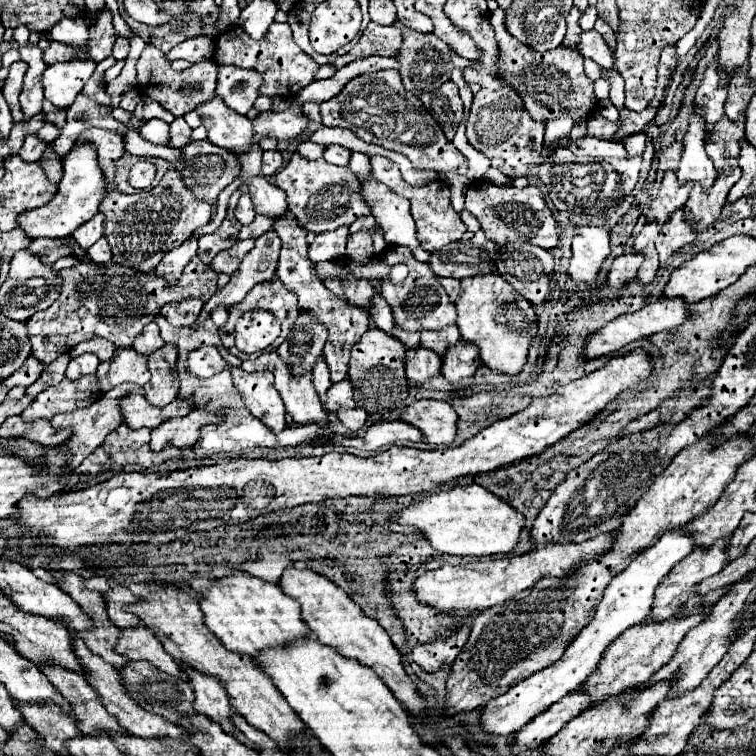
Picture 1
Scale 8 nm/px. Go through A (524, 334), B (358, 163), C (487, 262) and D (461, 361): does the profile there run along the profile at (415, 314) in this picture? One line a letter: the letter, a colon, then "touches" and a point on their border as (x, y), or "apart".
A: touches (455, 311)
B: touches (401, 245)
C: touches (431, 270)
D: apart

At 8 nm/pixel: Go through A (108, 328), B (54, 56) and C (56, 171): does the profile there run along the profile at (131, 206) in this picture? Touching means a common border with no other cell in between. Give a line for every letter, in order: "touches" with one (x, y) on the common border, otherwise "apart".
A: touches (132, 267)
B: apart
C: apart

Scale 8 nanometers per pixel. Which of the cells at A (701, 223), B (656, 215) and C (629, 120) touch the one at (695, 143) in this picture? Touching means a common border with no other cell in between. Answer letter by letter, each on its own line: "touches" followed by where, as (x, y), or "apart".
A: touches (710, 186)
B: touches (680, 182)
C: apart

